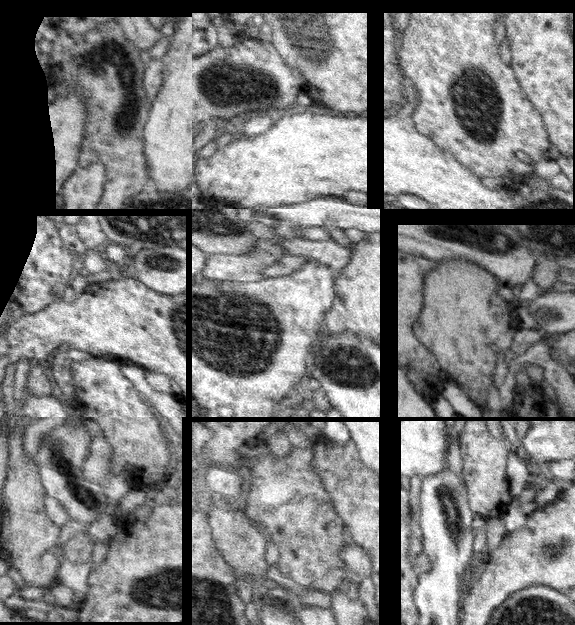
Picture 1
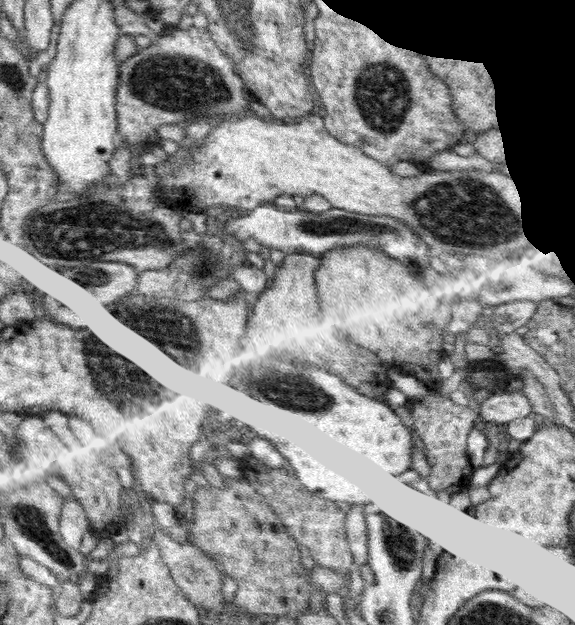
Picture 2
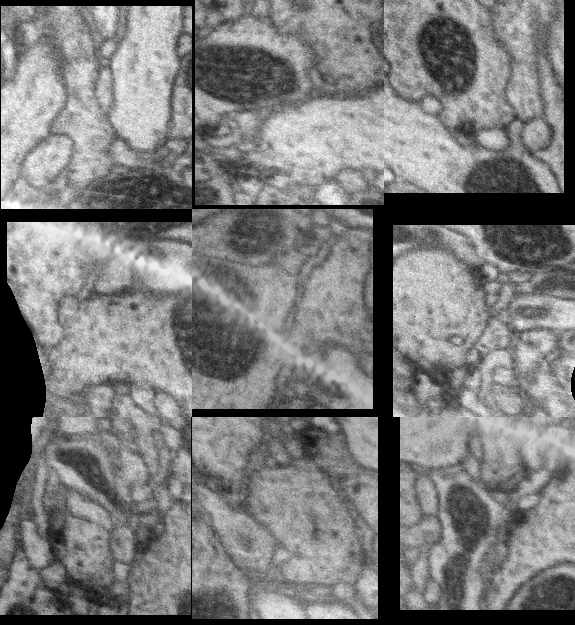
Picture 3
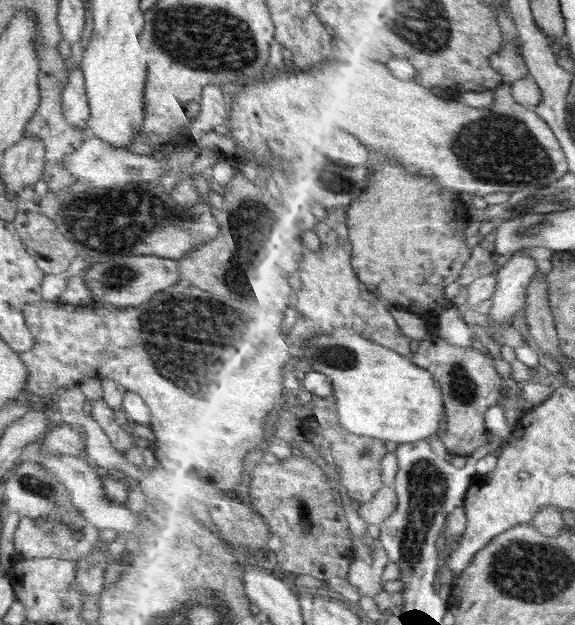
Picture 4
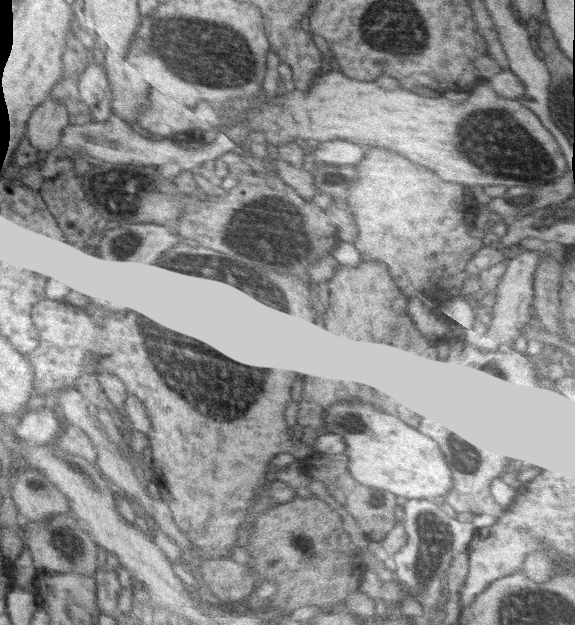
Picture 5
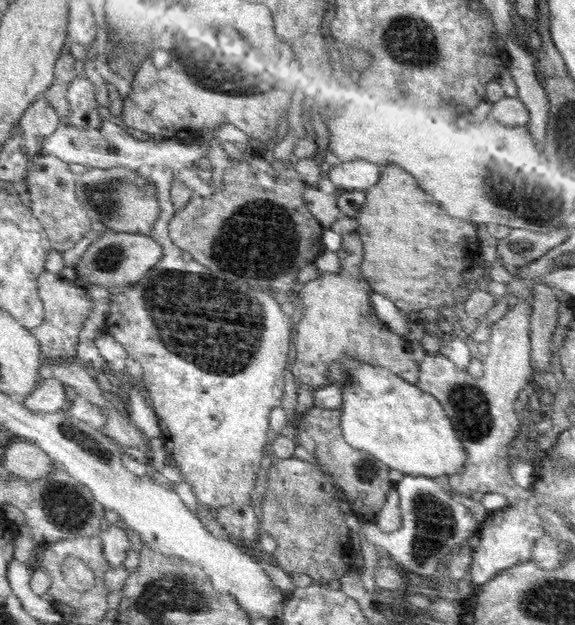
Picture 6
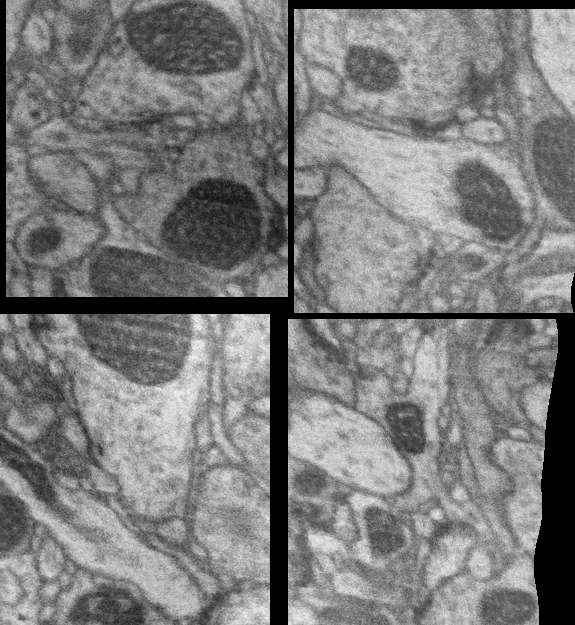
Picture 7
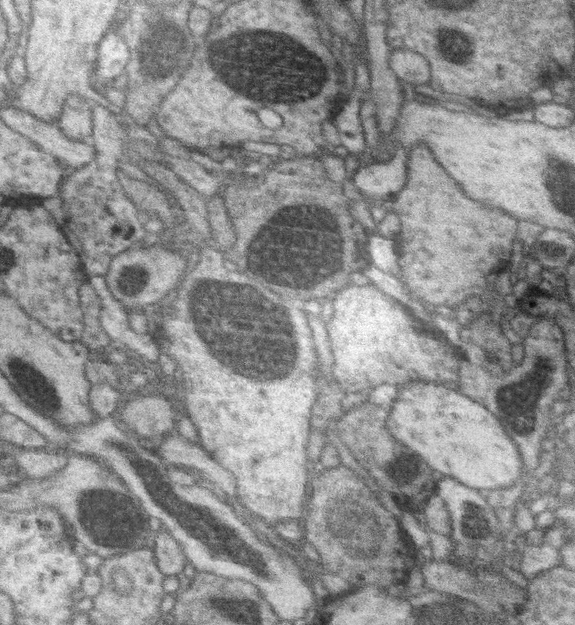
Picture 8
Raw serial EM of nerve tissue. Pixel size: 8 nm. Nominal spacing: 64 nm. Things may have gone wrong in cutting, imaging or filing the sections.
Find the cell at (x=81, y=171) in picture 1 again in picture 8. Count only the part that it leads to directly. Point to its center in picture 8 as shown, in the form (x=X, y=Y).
(x=75, y=121)

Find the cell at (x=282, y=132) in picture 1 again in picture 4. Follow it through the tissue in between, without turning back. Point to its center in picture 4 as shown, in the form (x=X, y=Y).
(x=502, y=149)

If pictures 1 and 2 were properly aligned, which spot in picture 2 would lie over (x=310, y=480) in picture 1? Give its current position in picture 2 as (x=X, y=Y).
(x=248, y=507)

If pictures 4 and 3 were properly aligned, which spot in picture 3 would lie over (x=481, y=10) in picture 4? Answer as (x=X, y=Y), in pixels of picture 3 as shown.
(x=502, y=40)

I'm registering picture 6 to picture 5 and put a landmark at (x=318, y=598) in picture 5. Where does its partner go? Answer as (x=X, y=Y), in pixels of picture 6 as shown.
(x=310, y=568)

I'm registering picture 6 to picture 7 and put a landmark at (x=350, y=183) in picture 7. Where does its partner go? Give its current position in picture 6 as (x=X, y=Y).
(x=400, y=172)

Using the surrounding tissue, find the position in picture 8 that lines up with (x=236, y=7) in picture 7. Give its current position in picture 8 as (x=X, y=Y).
(x=314, y=37)

